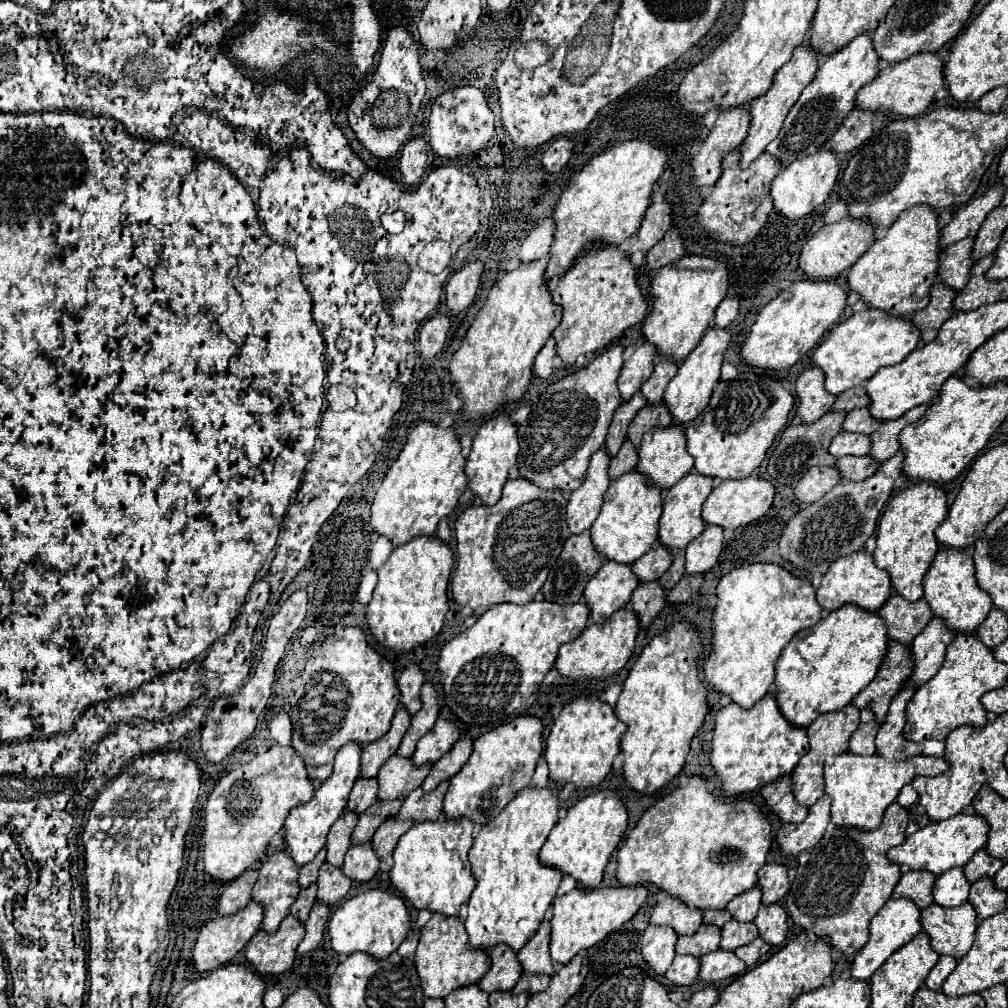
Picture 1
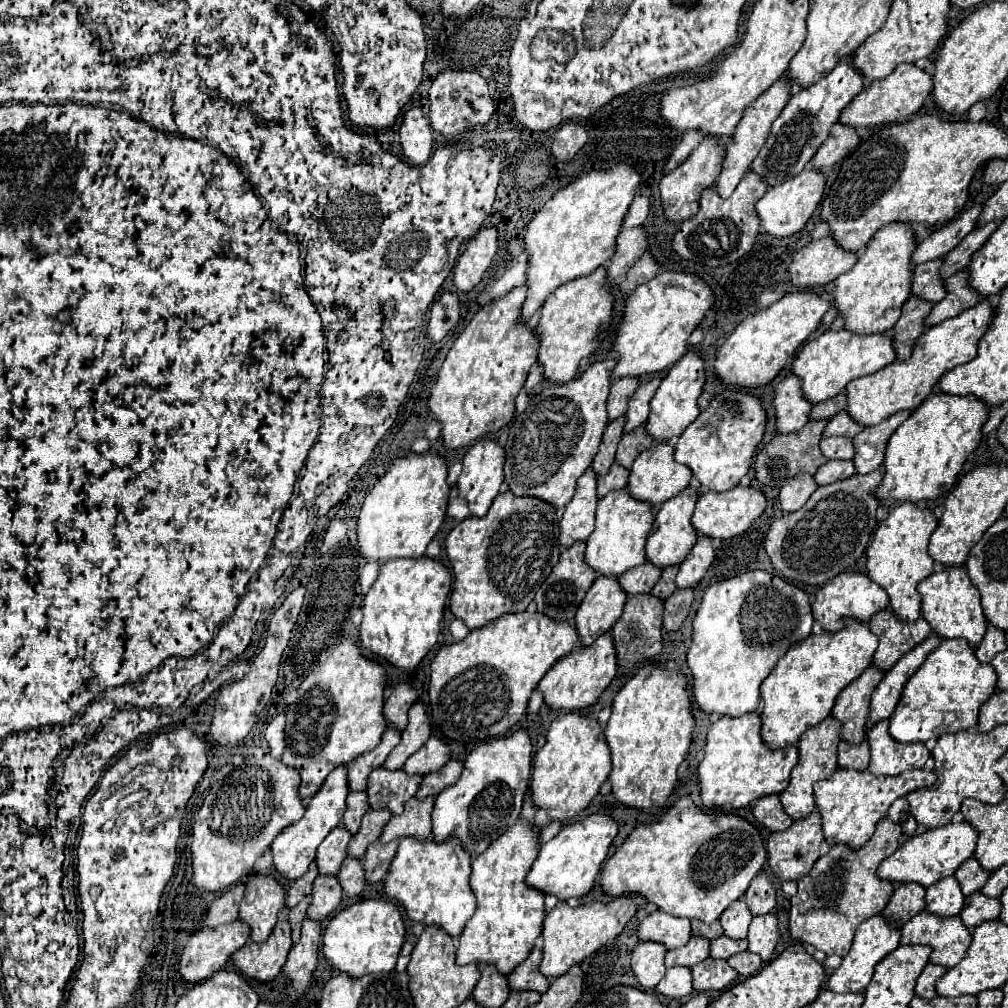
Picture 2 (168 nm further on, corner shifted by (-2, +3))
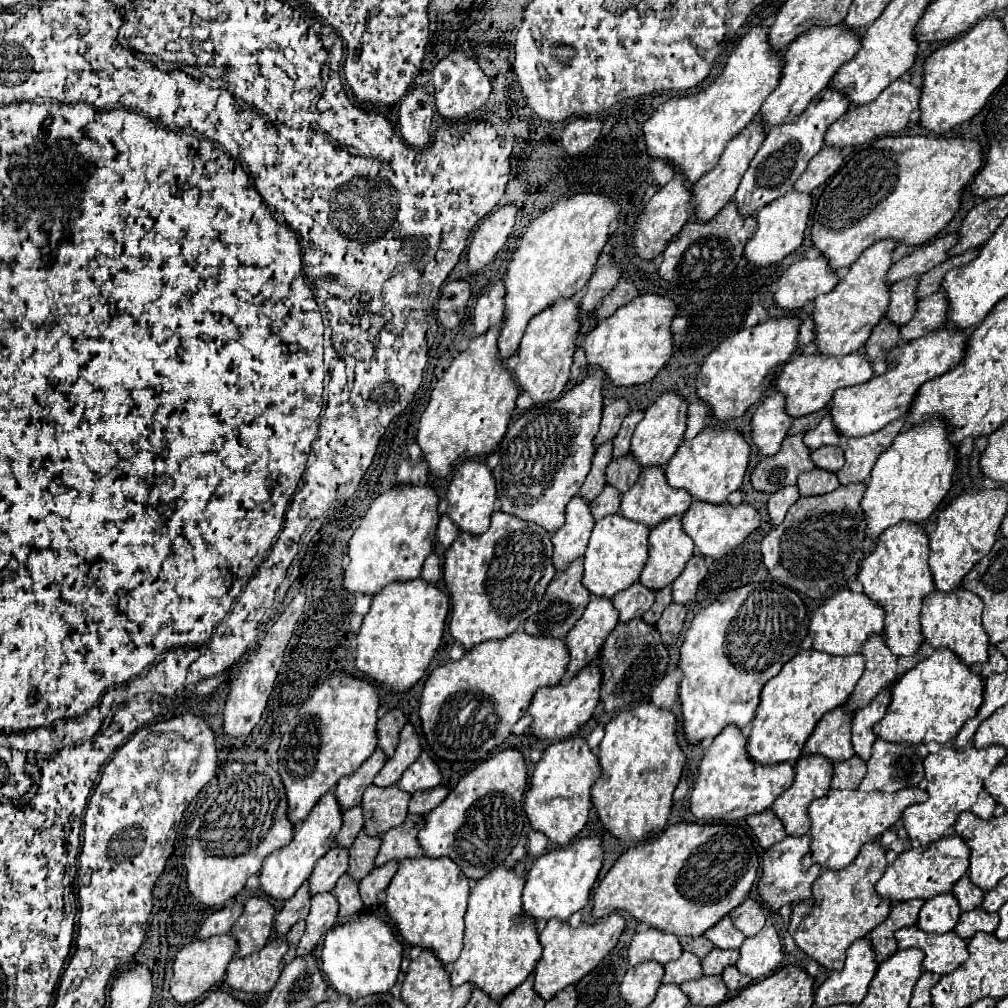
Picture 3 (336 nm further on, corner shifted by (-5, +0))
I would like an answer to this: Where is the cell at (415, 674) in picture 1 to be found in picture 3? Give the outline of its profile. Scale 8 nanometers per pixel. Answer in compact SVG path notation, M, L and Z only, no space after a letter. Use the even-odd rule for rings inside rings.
M400 708L390 710L378 720L378 748L386 752L388 758L392 758L392 752L396 750L396 744L400 742L400 728L406 724L406 716Z

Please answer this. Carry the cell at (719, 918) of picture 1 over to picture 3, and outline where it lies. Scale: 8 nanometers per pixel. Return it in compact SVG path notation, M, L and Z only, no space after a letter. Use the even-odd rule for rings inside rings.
M680 936L680 942L682 942L682 948L684 948L684 950L694 952L694 954L700 956L700 958L704 958L704 956L714 948L714 944L712 944L706 936L698 936L698 938Z

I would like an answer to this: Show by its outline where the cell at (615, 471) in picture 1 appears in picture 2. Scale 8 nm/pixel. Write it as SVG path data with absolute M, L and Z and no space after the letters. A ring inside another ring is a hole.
M613 463L611 469L609 469L609 475L599 477L599 481L597 481L597 497L601 499L609 491L625 489L627 487L627 479L629 479L629 471L627 469L621 469L621 465Z

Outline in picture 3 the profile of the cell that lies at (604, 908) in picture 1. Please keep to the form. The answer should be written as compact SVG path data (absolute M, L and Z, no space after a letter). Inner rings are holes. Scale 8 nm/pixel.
M618 912L606 916L602 922L596 922L596 924L582 922L576 928L572 928L568 922L562 922L558 918L548 920L546 928L540 932L542 958L538 960L538 964L534 968L536 992L544 1000L550 1000L568 984L578 982L584 974L588 974L592 968L596 968L598 962L616 946L622 930L624 930L624 918Z

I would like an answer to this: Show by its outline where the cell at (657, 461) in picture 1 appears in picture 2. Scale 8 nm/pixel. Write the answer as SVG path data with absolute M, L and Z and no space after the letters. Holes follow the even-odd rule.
M653 445L645 453L641 453L637 457L637 461L633 463L627 489L629 489L629 495L633 499L649 503L651 507L655 507L655 505L665 503L667 499L679 495L683 489L687 489L689 481L691 481L689 469L685 469L685 465L673 463L673 447L671 445Z

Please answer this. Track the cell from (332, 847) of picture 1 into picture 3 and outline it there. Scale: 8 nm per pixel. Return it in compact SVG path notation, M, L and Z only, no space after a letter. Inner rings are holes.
M332 846L324 858L320 858L314 866L310 880L310 894L330 892L338 878L348 870L348 848Z

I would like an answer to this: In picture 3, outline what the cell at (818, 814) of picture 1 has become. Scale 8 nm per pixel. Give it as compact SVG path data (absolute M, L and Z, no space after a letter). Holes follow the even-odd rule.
M808 834L806 836L798 836L798 838L796 836L786 836L782 842L774 844L772 848L768 848L764 852L764 858L762 858L762 878L758 882L758 894L764 900L764 906L768 910L776 912L784 904L800 902L800 900L806 900L806 898L812 896L810 888L812 888L812 882L820 874L820 866L814 864L808 870L802 868L802 858L810 850L810 844L812 844L812 836L808 836Z

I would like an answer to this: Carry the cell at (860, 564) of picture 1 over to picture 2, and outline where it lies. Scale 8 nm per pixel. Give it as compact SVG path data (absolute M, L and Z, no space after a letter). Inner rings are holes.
M841 573L833 581L827 581L819 591L817 599L813 603L813 617L821 625L825 633L837 633L845 623L845 617L851 617L855 621L867 623L875 613L889 607L889 595L885 589L881 589L877 583L869 581L867 575L861 573Z

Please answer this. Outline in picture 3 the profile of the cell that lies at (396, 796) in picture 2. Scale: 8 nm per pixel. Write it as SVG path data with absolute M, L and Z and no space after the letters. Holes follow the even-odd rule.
M370 784L362 796L364 832L382 836L386 830L400 826L408 814L410 796L410 792L404 792L396 784L384 788Z

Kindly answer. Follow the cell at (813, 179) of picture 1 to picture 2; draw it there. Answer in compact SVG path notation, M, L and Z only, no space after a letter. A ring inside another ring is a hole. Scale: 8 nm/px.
M803 169L797 177L793 177L793 181L785 181L785 185L777 185L773 189L767 189L765 197L759 199L757 205L755 205L761 227L763 227L763 233L767 233L771 237L777 237L777 239L799 233L823 199L825 181L827 179L825 179L823 173Z

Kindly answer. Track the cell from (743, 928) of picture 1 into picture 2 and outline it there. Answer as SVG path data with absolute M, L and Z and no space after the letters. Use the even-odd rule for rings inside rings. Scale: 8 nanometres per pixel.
M725 935L717 937L711 941L711 949L709 949L709 957L713 959L729 959L731 955L743 953L747 949L747 941L745 939L729 939Z

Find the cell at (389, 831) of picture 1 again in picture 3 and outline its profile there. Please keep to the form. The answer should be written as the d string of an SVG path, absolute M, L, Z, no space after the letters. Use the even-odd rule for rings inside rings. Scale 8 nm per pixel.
M390 860L390 864L374 866L374 870L368 876L364 876L364 880L360 880L360 896L362 896L366 910L370 910L372 906L378 904L380 894L388 888L396 870L398 870L398 862Z

